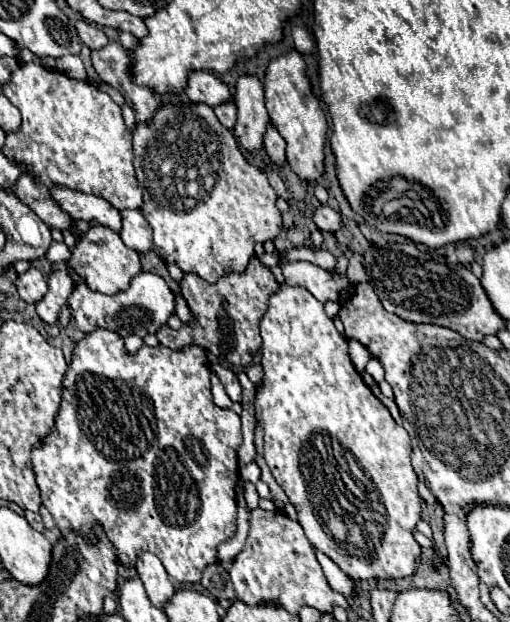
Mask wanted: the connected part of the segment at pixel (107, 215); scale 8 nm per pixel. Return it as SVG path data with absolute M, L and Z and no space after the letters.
M49 186L49 196L53 202L69 214L73 220L97 220L103 226L109 226L111 230L119 232L121 230L121 216L119 210L113 208L107 200L93 196L93 194L83 194L65 186Z

